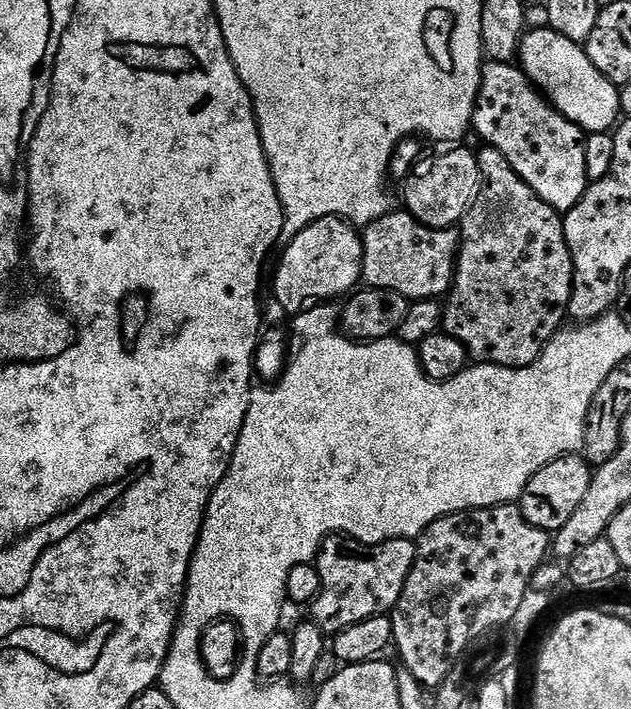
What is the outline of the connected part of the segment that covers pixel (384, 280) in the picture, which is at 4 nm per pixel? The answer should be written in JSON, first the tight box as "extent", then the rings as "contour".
{"extent":[363,211,460,302],"contour":[[[389,211],[388,215],[378,218],[363,229],[364,269],[363,283],[369,289],[381,288],[397,292],[409,302],[421,300],[440,300],[452,290],[456,278],[456,255],[460,253],[460,233],[455,227],[432,229],[416,221],[408,211]]]}

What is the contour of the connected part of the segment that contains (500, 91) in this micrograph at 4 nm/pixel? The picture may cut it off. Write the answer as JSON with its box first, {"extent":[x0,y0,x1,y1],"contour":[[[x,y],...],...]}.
{"extent":[472,63,590,213],"contour":[[[485,63],[472,115],[474,132],[506,162],[555,212],[565,213],[582,198],[590,183],[586,174],[586,133],[557,112],[515,63]]]}

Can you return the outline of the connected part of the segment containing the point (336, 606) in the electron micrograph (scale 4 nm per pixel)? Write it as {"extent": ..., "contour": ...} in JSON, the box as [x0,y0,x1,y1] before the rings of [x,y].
{"extent":[310,536,416,634],"contour":[[[327,536],[314,561],[322,586],[319,596],[310,605],[311,619],[324,633],[335,634],[346,630],[346,626],[354,626],[354,622],[389,615],[398,598],[402,598],[415,557],[416,546],[412,540],[363,544],[350,536]]]}

